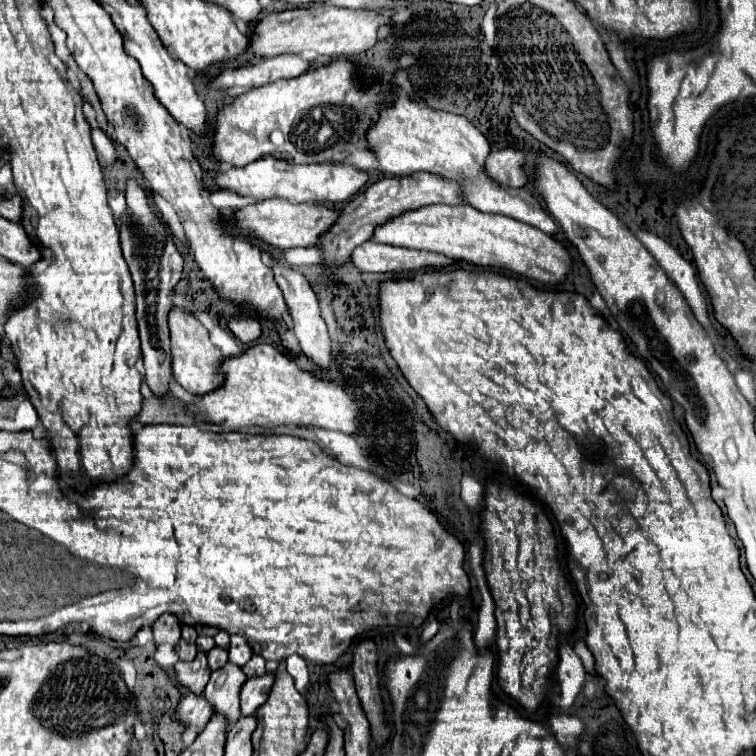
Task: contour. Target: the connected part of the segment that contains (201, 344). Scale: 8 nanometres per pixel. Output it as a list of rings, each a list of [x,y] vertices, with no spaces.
[[[172,307],[168,313],[168,329],[170,329],[170,347],[172,347],[172,373],[174,379],[190,393],[206,393],[212,391],[214,385],[222,383],[222,375],[218,371],[224,355],[210,343],[208,329],[192,315],[180,307]]]

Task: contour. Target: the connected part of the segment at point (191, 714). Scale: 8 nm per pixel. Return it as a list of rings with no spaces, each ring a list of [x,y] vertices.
[[[188,693],[180,701],[176,713],[178,713],[178,721],[184,729],[196,729],[200,733],[212,717],[212,707],[208,705],[208,701],[204,701],[204,697]]]

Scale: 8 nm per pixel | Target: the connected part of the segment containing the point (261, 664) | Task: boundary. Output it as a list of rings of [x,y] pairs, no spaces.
[[[254,655],[254,657],[248,661],[248,665],[242,667],[242,671],[244,671],[246,677],[260,677],[260,675],[266,673],[266,661],[264,661],[262,657],[256,657],[256,655]]]

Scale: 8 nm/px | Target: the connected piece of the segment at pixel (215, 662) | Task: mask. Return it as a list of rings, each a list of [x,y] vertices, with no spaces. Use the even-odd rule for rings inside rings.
[[[214,647],[214,649],[208,651],[208,667],[210,667],[210,671],[220,669],[222,665],[226,665],[226,661],[228,661],[228,651],[226,649]]]

